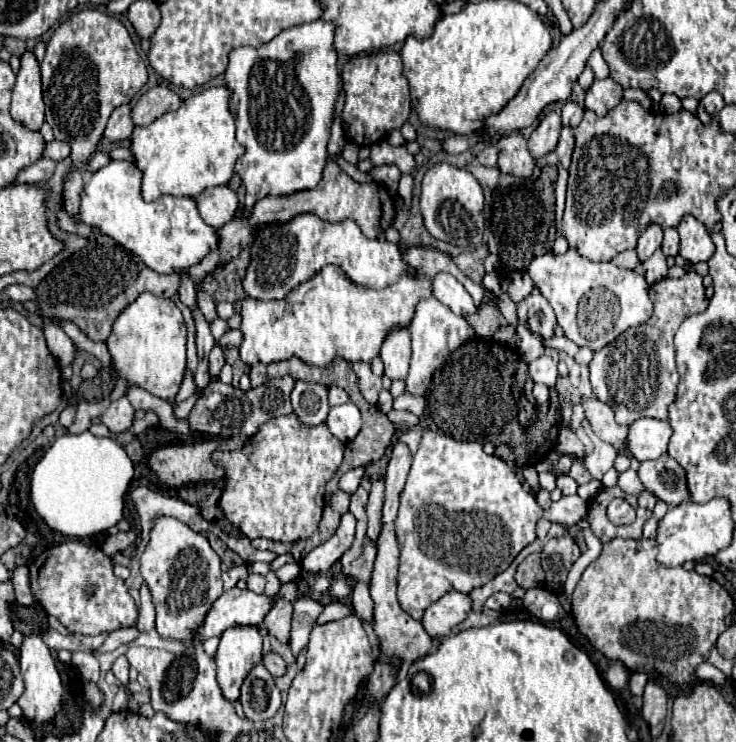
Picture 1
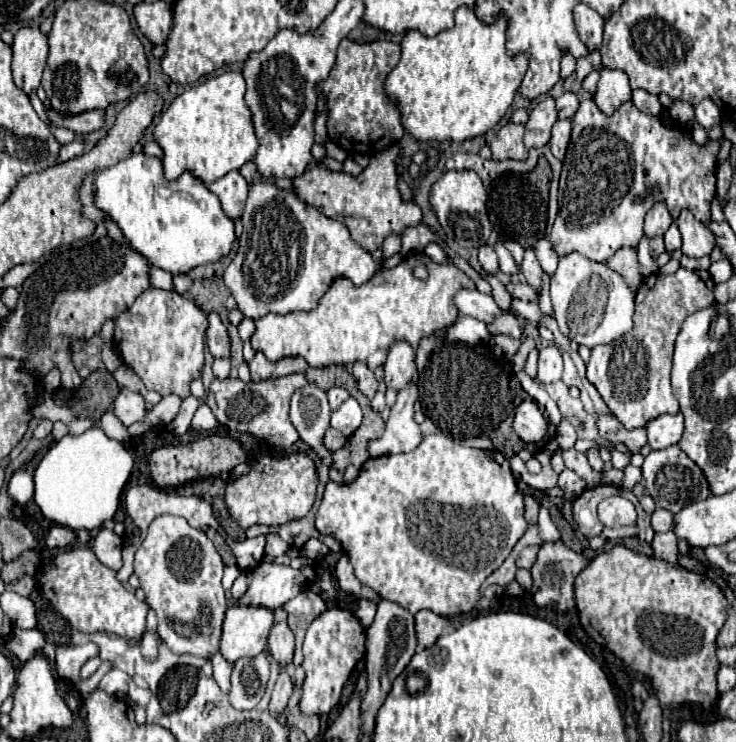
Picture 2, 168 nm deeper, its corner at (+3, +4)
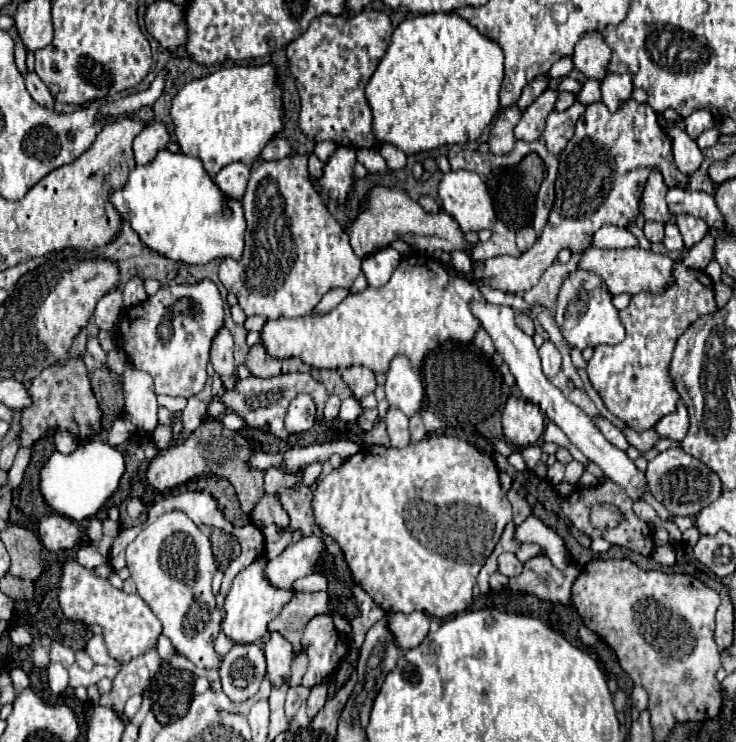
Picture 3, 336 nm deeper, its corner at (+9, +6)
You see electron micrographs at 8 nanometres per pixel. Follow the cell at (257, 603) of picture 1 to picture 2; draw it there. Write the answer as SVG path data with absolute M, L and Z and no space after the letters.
M262 562L252 572L252 584L240 598L230 598L230 606L266 606L270 610L286 604L302 592L306 578L292 566Z

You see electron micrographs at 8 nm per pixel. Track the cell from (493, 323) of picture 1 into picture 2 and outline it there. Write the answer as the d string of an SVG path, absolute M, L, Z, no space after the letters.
M502 312L498 318L494 318L494 322L488 324L488 330L492 334L508 334L512 338L524 338L520 328L518 328L516 318L512 314L506 314L506 312Z

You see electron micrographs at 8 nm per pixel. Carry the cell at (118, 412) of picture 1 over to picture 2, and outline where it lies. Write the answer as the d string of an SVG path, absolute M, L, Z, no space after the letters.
M120 388L118 398L114 400L114 408L112 414L128 428L130 424L142 420L146 416L146 408L144 408L144 398L138 392Z

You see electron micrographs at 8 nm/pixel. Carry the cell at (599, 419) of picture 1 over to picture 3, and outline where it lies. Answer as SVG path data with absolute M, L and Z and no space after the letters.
M626 428L626 430L624 430L624 434L626 434L628 444L630 444L630 446L634 446L640 454L648 452L650 448L654 448L654 446L656 446L656 442L660 440L660 436L658 436L654 430L636 432L636 430L632 430L632 428Z

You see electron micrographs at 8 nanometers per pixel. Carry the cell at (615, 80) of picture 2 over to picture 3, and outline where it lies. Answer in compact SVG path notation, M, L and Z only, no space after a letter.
M608 74L602 82L602 102L610 112L616 112L624 100L632 96L632 74Z

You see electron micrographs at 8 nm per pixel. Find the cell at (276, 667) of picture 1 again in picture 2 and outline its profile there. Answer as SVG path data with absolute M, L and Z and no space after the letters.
M278 678L274 692L272 692L272 700L270 700L270 712L280 714L286 706L290 694L292 694L292 680L290 678Z

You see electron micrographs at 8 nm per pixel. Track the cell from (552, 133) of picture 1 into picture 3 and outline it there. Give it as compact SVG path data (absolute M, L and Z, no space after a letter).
M546 90L542 92L524 112L520 122L514 128L514 134L518 140L524 142L534 142L542 136L544 132L544 122L546 116L554 110L554 102L556 102L556 92L554 90Z

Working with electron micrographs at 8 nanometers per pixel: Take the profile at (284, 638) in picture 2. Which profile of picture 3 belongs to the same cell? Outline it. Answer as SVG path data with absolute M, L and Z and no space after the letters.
M278 632L270 634L270 640L264 648L266 660L268 660L268 680L272 686L282 686L290 680L290 664L294 658L292 646L288 640L284 640Z

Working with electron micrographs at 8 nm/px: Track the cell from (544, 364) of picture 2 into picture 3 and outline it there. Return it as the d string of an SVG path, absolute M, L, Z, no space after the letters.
M546 340L542 346L540 346L540 358L542 358L542 370L548 378L556 376L560 372L560 366L562 366L562 356L560 352L556 350L556 346Z

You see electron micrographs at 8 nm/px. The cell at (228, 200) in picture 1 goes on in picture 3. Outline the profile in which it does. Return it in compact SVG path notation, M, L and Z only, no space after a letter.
M232 162L214 176L214 182L228 198L242 198L248 186L248 178L250 168L244 162Z

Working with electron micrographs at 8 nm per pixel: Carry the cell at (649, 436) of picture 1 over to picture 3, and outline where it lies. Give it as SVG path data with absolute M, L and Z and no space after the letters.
M680 400L678 402L678 408L676 412L664 416L658 424L656 424L656 432L662 436L662 438L670 438L670 440L684 440L686 432L688 432L688 426L690 426L690 420L688 420L688 408L686 404Z

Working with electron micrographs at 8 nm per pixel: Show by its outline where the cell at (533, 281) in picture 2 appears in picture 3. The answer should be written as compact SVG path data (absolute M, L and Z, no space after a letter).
M532 226L522 228L522 230L516 234L516 242L518 242L520 252L526 252L526 250L536 242L536 232L534 232L534 228L532 228Z

